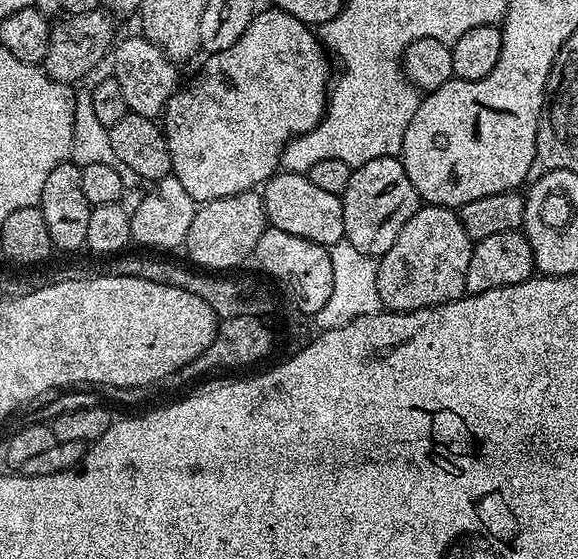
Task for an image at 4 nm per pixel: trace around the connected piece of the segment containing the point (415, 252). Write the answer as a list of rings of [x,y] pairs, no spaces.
[[[423,204],[404,223],[404,231],[396,235],[396,243],[378,261],[376,275],[376,291],[380,291],[382,309],[396,313],[411,313],[413,309],[427,309],[433,305],[443,305],[449,301],[458,301],[466,293],[466,276],[468,275],[468,259],[472,259],[474,246],[464,231],[462,220],[457,212],[444,205]]]

